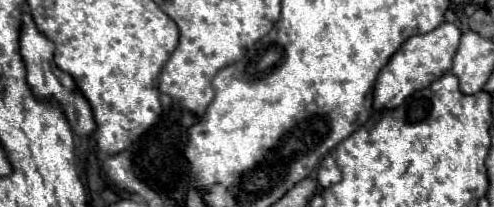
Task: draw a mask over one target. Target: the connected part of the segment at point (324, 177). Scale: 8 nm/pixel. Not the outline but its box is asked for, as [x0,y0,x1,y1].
[318,156,342,188]

